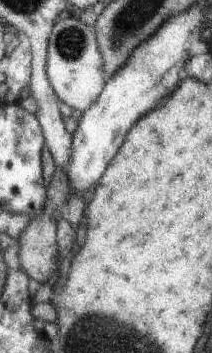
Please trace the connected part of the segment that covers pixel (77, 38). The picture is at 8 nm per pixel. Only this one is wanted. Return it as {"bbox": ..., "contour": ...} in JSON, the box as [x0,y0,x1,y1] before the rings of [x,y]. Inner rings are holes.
{"bbox":[48,17,107,112],"contour":[[[69,17],[55,23],[52,33],[53,37],[48,43],[49,81],[61,102],[85,112],[96,103],[107,81],[105,61],[98,45],[96,30],[92,26],[85,25],[85,22]]]}

